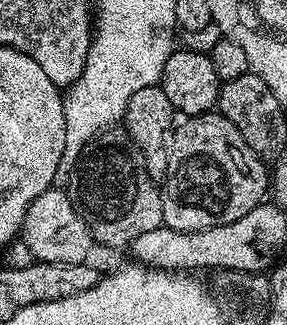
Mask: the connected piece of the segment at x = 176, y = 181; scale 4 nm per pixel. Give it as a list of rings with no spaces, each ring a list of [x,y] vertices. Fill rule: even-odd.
[[[217,111],[186,117],[175,128],[170,162],[162,195],[162,224],[176,231],[204,231],[224,223],[236,223],[252,207],[263,204],[268,193],[268,169],[244,143],[244,135]]]

